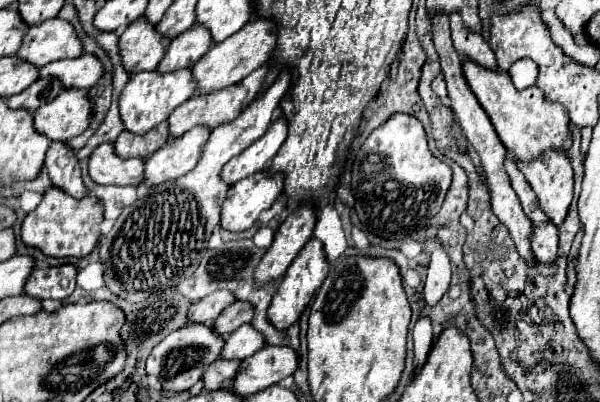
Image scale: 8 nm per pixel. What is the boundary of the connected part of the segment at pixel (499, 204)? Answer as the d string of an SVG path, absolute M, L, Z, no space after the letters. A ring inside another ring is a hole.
M436 16L432 20L432 38L434 38L434 46L436 52L440 56L440 64L442 64L442 72L444 72L444 80L448 86L448 98L450 98L450 108L458 120L458 124L462 126L462 132L466 136L466 140L470 142L470 146L478 152L480 156L480 164L484 170L484 182L490 190L492 196L492 210L494 214L500 218L502 224L506 224L506 228L510 230L510 236L516 242L518 254L528 262L528 264L536 264L532 248L530 248L530 240L532 240L532 222L526 218L526 214L522 212L522 206L516 198L516 192L512 190L510 182L508 182L508 174L504 174L504 158L506 158L506 148L500 142L498 134L494 132L494 126L490 122L490 118L484 114L482 106L476 102L476 96L472 94L466 78L464 78L464 70L462 70L462 58L458 56L456 48L452 46L452 38L450 38L450 26L448 20L444 16Z

